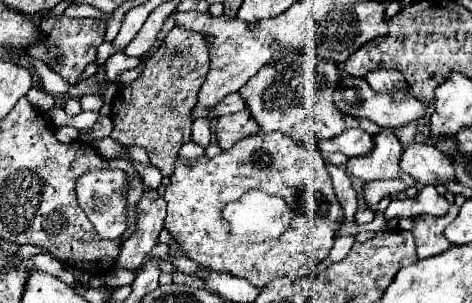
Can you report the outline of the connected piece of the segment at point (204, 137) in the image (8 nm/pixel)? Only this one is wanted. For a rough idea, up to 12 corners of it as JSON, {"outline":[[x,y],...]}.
{"outline":[[210,122],[192,126],[190,142],[202,148],[210,144]]}

